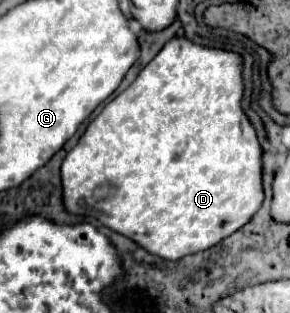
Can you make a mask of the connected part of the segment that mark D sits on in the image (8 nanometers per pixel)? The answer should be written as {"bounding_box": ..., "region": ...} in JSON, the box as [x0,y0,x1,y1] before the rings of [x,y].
{"bounding_box":[61,29,263,261],"region":[[[183,29],[175,33],[171,41],[165,43],[165,47],[157,53],[157,57],[147,63],[137,79],[113,101],[109,101],[103,111],[87,125],[85,133],[77,141],[77,145],[67,153],[61,165],[61,187],[63,187],[63,207],[67,213],[75,215],[91,215],[99,219],[105,227],[111,231],[129,237],[139,247],[143,247],[147,253],[157,255],[165,261],[179,261],[185,255],[205,251],[237,229],[241,229],[261,207],[263,203],[263,187],[261,187],[261,157],[262,149],[257,141],[256,131],[249,123],[247,115],[241,109],[241,97],[243,97],[243,81],[241,81],[241,57],[233,51],[221,51],[213,47],[201,47],[185,39]]]}

